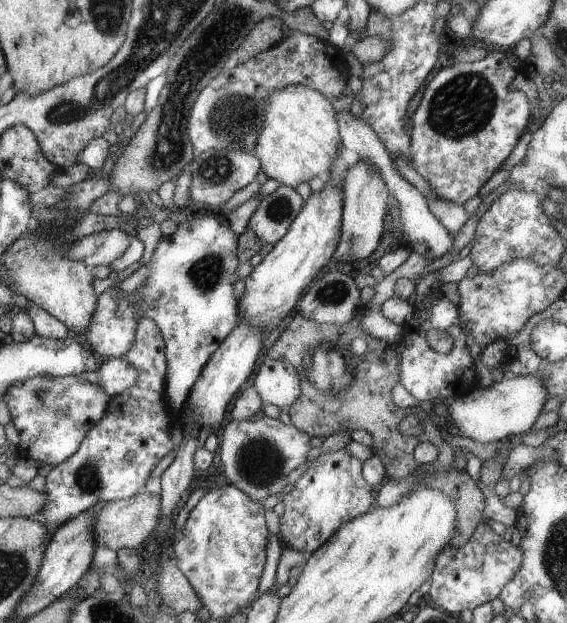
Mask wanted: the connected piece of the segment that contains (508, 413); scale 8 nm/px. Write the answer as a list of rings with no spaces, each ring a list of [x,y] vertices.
[[[534,375],[508,376],[489,387],[476,387],[467,395],[455,396],[449,406],[447,420],[463,437],[481,443],[491,443],[528,433],[543,412],[550,398],[547,386]]]

